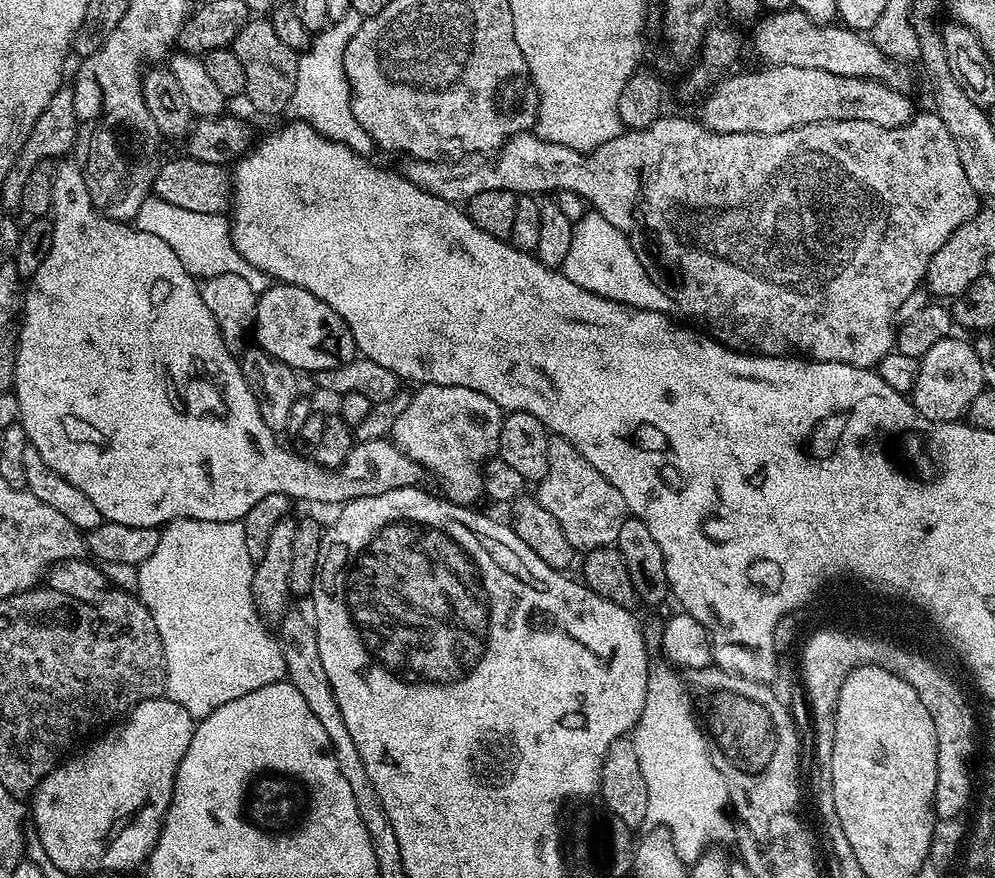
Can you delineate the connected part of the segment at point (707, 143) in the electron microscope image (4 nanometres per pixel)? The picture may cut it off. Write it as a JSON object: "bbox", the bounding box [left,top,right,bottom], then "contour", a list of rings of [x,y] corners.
{"bbox":[402,110,978,369],"contour":[[[932,110],[921,116],[920,113],[913,115],[907,124],[897,128],[857,120],[823,120],[820,124],[803,124],[778,134],[712,132],[699,119],[687,120],[684,116],[664,114],[648,128],[625,131],[615,136],[609,144],[593,148],[589,153],[555,144],[527,131],[505,140],[498,151],[487,158],[460,158],[455,162],[409,159],[405,164],[408,164],[402,168],[405,179],[438,198],[453,202],[467,202],[474,198],[474,194],[482,194],[482,190],[510,190],[517,194],[573,191],[606,218],[606,222],[622,230],[622,234],[632,243],[632,249],[638,254],[648,277],[660,287],[668,289],[676,301],[677,309],[681,313],[684,311],[697,329],[710,334],[720,344],[736,352],[804,357],[870,369],[875,369],[879,361],[893,351],[897,336],[893,323],[895,314],[902,302],[921,287],[932,255],[944,245],[950,234],[954,234],[954,230],[958,230],[958,226],[962,226],[978,211],[978,197],[970,186],[970,178],[966,178],[966,170],[962,170],[954,138],[950,138],[946,122],[942,122],[942,118]]]}

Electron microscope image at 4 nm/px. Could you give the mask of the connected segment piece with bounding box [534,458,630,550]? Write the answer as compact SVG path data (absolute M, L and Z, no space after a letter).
M579 458L572 460L553 459L550 464L550 474L539 481L534 496L540 501L542 507L550 512L558 520L560 526L565 529L565 536L576 550L589 548L606 548L615 545L618 538L618 530L622 530L622 522L629 519L630 513L622 494L612 492L612 520L608 517L608 508L604 500L596 492L576 492L580 484L576 479L580 471L585 471L586 465Z

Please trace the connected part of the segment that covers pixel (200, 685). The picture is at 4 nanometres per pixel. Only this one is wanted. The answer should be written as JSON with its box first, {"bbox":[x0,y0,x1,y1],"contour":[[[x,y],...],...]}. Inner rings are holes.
{"bbox":[137,520,288,718],"contour":[[[174,520],[163,525],[158,546],[146,562],[139,564],[137,589],[140,601],[150,610],[154,618],[154,626],[158,626],[160,641],[164,647],[164,670],[166,673],[167,699],[178,702],[193,718],[209,716],[218,706],[226,706],[226,702],[234,702],[234,698],[242,698],[242,694],[250,694],[250,690],[258,690],[262,686],[270,686],[274,682],[285,679],[288,675],[286,662],[282,658],[280,641],[275,635],[268,633],[269,628],[261,620],[252,601],[252,570],[254,562],[246,550],[246,530],[239,520],[234,522],[202,522],[201,520]]]}

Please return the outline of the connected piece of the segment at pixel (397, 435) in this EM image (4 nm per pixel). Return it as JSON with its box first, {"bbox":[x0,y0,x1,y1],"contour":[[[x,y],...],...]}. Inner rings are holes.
{"bbox":[390,384,505,506],"contour":[[[425,384],[415,389],[417,392],[413,394],[412,401],[401,410],[396,416],[396,421],[392,424],[392,433],[390,439],[393,444],[396,444],[402,449],[407,456],[414,458],[414,462],[418,462],[423,468],[425,473],[436,475],[438,483],[444,487],[443,495],[447,497],[451,503],[457,506],[472,506],[477,502],[476,499],[481,499],[484,496],[484,465],[489,460],[493,459],[500,451],[500,431],[504,425],[505,413],[494,403],[489,396],[482,394],[478,390],[470,390],[466,386],[438,386],[437,384]]]}

